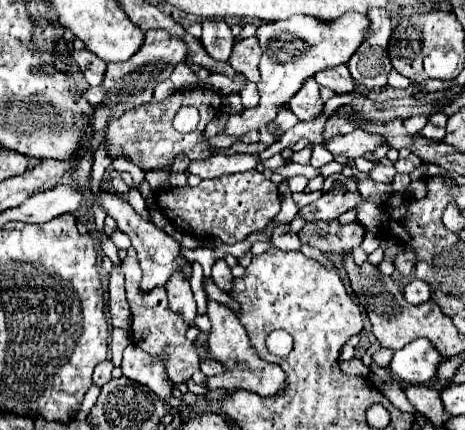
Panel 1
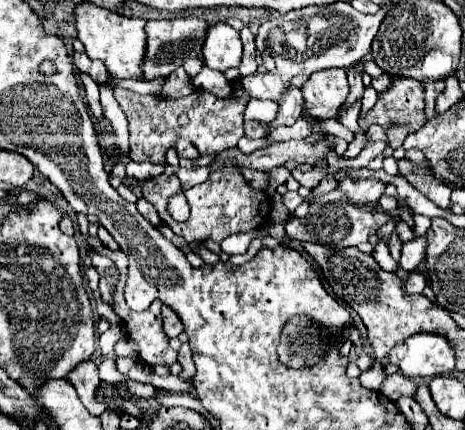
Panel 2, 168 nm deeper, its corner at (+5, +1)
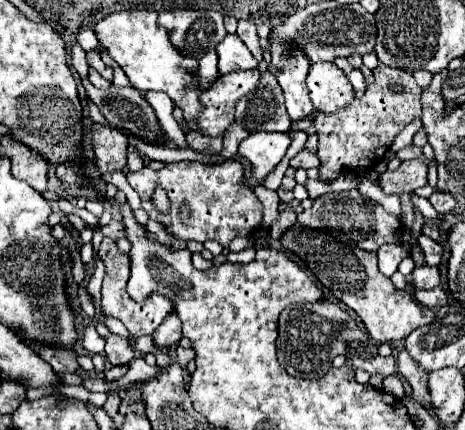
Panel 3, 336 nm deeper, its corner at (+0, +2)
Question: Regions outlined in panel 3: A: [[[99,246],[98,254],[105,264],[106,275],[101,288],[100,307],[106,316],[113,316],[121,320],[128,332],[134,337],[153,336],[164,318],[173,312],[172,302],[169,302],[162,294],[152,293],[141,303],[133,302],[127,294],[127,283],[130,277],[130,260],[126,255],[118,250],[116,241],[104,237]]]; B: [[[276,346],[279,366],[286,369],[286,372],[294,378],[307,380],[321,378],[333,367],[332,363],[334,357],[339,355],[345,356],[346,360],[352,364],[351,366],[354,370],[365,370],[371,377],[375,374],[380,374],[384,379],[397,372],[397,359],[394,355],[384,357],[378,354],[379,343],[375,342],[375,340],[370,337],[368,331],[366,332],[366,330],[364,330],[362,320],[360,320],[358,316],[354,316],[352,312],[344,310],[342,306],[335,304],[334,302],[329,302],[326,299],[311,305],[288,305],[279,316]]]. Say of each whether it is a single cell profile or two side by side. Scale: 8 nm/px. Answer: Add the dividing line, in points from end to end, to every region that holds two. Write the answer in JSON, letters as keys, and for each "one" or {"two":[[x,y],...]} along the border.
{"A":"one","B":"one"}

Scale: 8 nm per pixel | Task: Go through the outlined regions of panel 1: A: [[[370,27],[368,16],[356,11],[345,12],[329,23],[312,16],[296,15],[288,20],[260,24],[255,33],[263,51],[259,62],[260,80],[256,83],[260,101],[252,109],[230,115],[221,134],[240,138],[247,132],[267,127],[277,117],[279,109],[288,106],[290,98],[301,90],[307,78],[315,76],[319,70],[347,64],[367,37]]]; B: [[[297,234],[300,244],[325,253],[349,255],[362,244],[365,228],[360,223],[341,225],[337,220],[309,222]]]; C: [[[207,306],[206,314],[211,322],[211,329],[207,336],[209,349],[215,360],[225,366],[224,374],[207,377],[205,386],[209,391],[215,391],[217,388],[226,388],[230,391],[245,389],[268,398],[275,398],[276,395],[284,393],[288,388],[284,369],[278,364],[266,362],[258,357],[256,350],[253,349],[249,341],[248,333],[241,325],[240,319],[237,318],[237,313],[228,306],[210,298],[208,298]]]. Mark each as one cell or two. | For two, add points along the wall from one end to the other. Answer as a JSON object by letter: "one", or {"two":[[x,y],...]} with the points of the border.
{"A":"one","B":"one","C":"one"}

